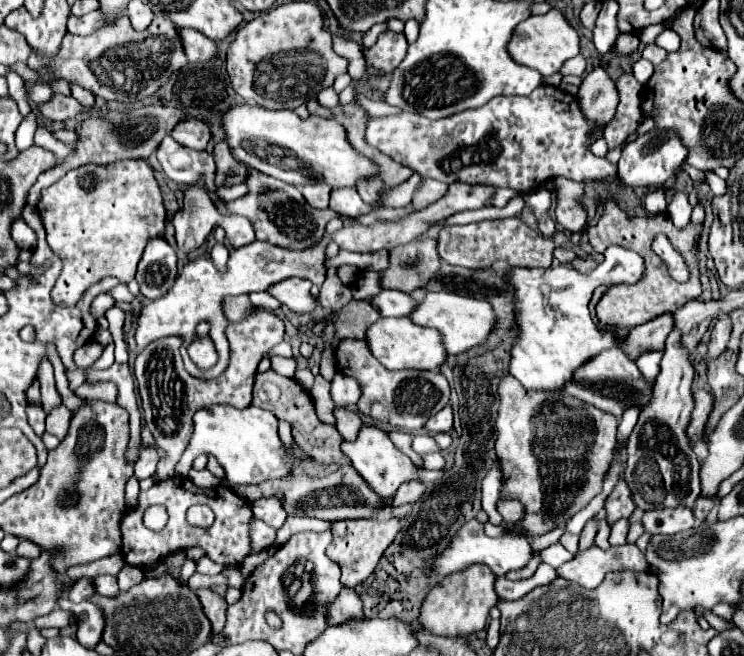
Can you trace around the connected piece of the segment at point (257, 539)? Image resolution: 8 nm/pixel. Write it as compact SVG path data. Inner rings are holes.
M251 518L251 550L249 554L257 554L263 548L269 548L275 542L275 528L267 526L263 520L259 518Z

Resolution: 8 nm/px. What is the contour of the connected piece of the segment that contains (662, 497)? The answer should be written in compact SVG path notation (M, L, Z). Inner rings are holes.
M673 328L671 334L667 336L665 342L665 352L663 352L663 360L661 360L661 372L655 378L655 390L653 390L653 400L649 406L645 406L639 414L639 420L635 424L635 430L629 436L627 442L627 468L623 472L623 478L633 494L635 504L641 510L653 510L653 508L675 508L675 506L689 506L693 508L699 492L701 492L701 484L699 484L699 460L695 456L695 452L691 450L691 442L685 434L685 426L689 426L689 414L693 412L693 364L691 364L691 356L685 350L683 342L681 342L681 330Z

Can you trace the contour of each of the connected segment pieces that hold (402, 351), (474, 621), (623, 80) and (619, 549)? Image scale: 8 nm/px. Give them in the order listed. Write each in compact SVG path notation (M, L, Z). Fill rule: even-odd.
M381 318L367 330L367 342L373 356L389 370L415 368L437 370L447 360L447 350L441 342L441 332L413 324L409 318Z
M469 566L469 570L461 570L451 574L451 578L443 578L439 586L431 588L423 602L423 610L419 622L437 636L469 636L485 628L489 610L499 602L495 592L495 574L487 566Z
M625 74L617 80L617 90L619 90L617 112L603 130L603 138L607 140L609 148L621 146L621 142L625 142L637 130L639 120L643 118L641 84L631 74Z
M635 544L611 546L609 550L593 546L581 554L575 554L573 560L559 566L557 576L563 576L565 580L571 580L587 590L595 590L603 582L607 572L617 570L639 572L645 568L649 568L645 554Z

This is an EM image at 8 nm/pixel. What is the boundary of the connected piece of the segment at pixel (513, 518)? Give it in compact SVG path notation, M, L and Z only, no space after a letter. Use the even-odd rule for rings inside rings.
M501 499L496 504L498 512L502 515L504 522L507 524L517 524L523 517L523 504L514 501L502 501Z

